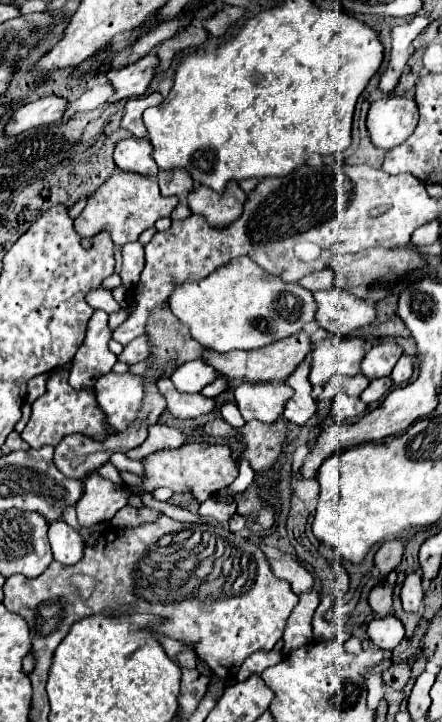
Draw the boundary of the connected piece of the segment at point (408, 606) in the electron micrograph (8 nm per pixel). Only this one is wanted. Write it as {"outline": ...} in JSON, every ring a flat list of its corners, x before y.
{"outline":[[420,571,406,575,402,589,400,589,400,599,402,599,404,611,416,613,420,609,422,599,424,599,424,591,422,591,422,585,420,585]]}

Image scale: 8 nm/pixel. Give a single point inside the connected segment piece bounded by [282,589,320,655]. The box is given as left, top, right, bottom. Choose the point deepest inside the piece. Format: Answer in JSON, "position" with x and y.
{"position":[298,629]}

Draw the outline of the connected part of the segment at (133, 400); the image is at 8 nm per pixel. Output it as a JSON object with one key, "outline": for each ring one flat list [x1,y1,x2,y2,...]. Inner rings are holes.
{"outline":[[110,371,96,381,94,391,98,405,118,433,124,431,136,419,144,397,140,375,118,375]]}

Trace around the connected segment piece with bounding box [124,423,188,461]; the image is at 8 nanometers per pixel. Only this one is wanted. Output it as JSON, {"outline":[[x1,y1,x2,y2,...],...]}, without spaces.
{"outline":[[156,423,154,427,148,429,148,439,140,445,138,451,126,451,124,455,128,459,134,459,134,461,140,461,142,457,146,457,148,453,154,453,158,449,174,449,174,447,180,447,186,443,186,433,180,431,180,429,172,429,172,427,166,427,166,425,160,425]]}

